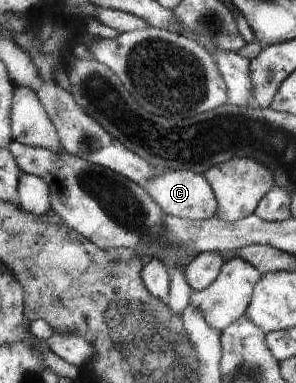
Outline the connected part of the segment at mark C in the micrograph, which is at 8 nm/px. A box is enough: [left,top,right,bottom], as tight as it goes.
[146,170,219,220]

